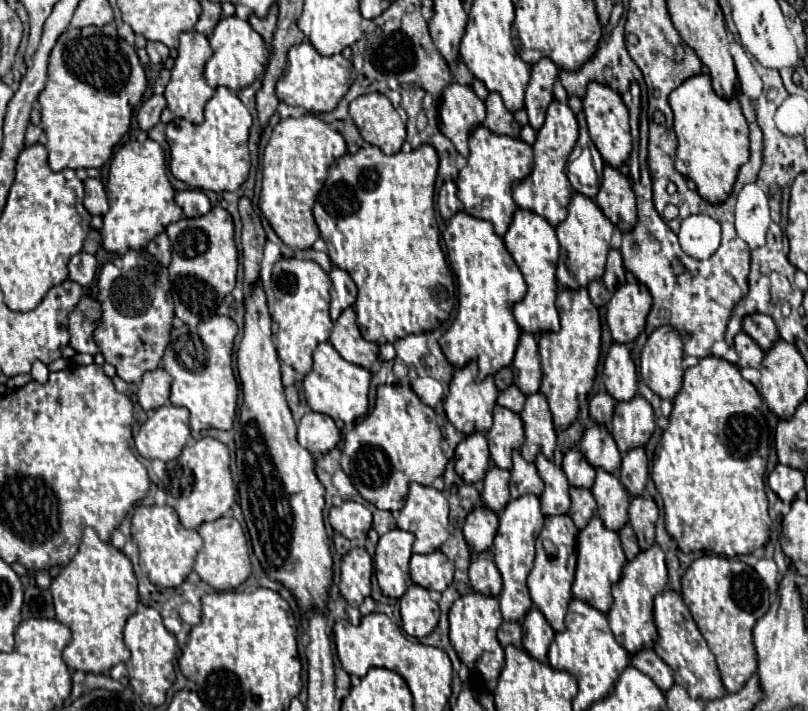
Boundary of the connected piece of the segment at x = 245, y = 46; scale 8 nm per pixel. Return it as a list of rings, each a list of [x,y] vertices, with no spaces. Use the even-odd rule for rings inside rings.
[[[224,17],[214,33],[210,35],[210,47],[214,51],[212,59],[206,63],[206,81],[212,89],[224,85],[228,89],[240,91],[248,87],[256,77],[260,77],[268,63],[268,49],[264,45],[264,39],[250,27],[248,21],[240,17]]]

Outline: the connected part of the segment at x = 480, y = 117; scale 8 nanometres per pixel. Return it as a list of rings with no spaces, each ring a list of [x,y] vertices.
[[[452,83],[444,89],[440,105],[440,131],[454,143],[462,157],[468,157],[468,129],[480,125],[486,117],[484,103],[472,87]]]

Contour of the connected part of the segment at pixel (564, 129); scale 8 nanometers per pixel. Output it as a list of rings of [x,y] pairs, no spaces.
[[[552,101],[552,105],[546,111],[546,123],[536,133],[534,143],[534,171],[520,183],[514,185],[514,201],[520,209],[532,211],[540,217],[544,217],[552,227],[560,225],[566,217],[566,207],[570,197],[574,195],[574,189],[566,177],[566,165],[568,155],[572,153],[578,139],[578,121],[568,105],[562,105],[558,101]]]

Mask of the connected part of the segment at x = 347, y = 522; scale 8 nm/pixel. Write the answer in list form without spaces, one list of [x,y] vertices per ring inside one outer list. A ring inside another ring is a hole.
[[[344,501],[340,507],[332,507],[328,521],[336,533],[350,541],[366,539],[372,529],[372,513],[356,501]]]

